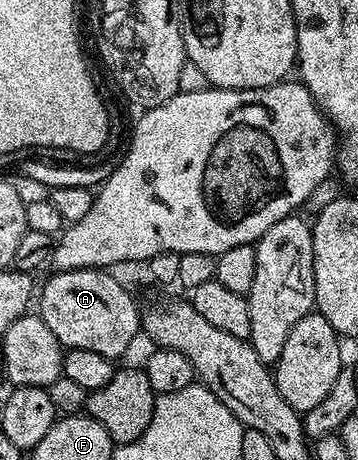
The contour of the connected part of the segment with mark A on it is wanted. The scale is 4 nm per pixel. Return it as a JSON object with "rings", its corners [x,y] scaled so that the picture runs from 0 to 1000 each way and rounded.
{"rings":[[[179,585],[145,596],[123,620],[117,613],[103,637],[103,685],[126,702],[126,711],[137,711],[137,720],[159,728],[179,761],[271,763],[271,772],[332,780],[374,746],[377,730],[391,730],[394,724],[394,672],[377,665],[363,633],[327,604],[307,602],[299,585]]]}

